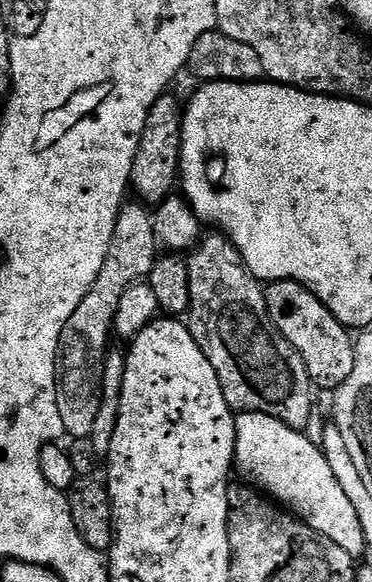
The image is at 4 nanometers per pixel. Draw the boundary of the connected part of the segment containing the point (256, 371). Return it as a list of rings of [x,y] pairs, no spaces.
[[[223,234],[205,235],[194,251],[187,257],[190,274],[190,306],[186,313],[186,323],[192,332],[194,342],[206,354],[210,366],[214,366],[214,374],[218,374],[218,382],[222,386],[222,394],[226,394],[226,402],[237,413],[261,412],[282,421],[286,426],[304,430],[307,420],[314,409],[312,392],[314,385],[298,350],[282,338],[279,330],[268,319],[268,307],[264,297],[265,285],[257,280],[244,264],[244,259],[233,246],[232,241]]]

